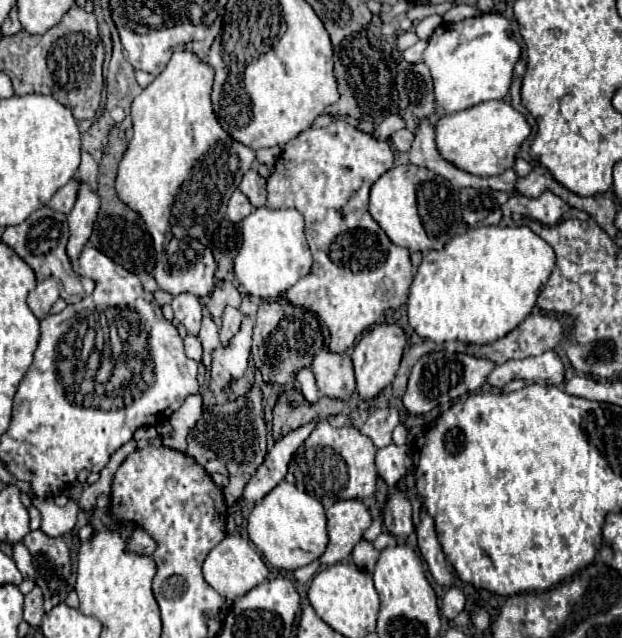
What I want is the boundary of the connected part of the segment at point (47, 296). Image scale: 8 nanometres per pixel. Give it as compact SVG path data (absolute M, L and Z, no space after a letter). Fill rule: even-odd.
M46 278L46 280L38 282L36 288L28 294L28 306L30 306L32 314L38 320L42 320L50 312L52 304L58 300L58 296L60 296L58 294L58 284L52 278Z

